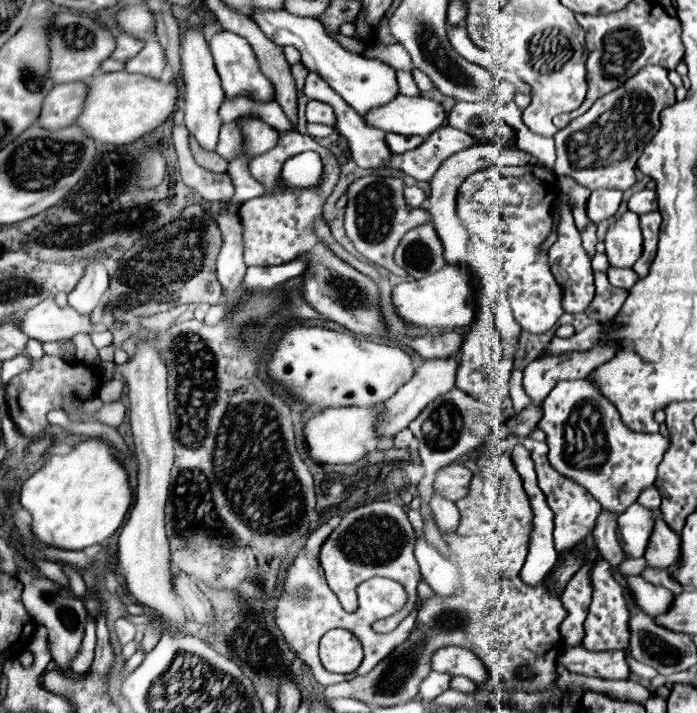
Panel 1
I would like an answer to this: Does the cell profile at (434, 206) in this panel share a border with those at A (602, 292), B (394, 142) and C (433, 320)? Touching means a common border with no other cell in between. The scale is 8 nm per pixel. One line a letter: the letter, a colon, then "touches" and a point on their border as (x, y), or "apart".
A: apart
B: apart
C: touches (457, 264)

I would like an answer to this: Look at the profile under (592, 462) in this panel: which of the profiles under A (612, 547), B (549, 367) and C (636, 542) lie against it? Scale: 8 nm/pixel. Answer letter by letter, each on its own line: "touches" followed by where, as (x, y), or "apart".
A: touches (611, 511)
B: touches (564, 380)
C: touches (627, 508)

